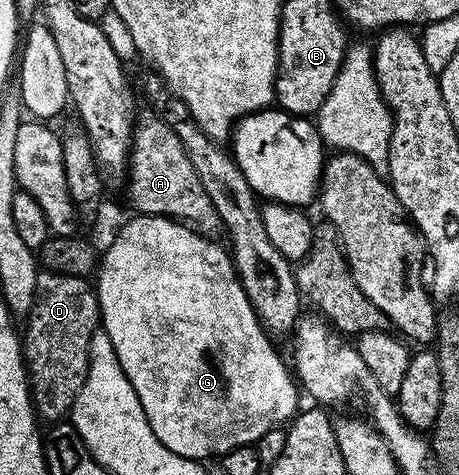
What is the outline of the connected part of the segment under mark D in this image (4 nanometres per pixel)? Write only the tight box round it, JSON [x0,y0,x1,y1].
[21,269,100,420]

